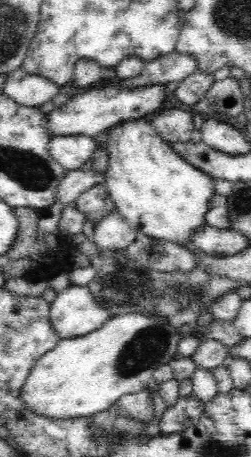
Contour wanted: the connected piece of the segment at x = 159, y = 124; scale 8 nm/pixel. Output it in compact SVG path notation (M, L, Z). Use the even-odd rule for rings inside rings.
M174 107L158 111L158 115L150 122L159 136L171 146L176 142L187 142L193 134L192 114Z

